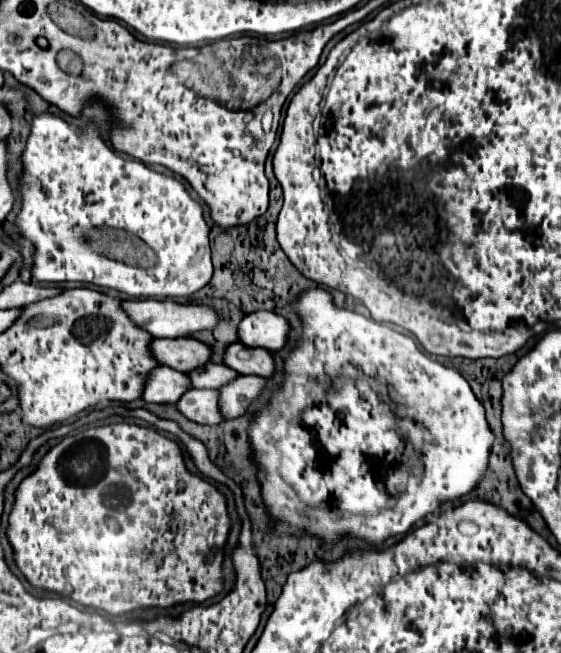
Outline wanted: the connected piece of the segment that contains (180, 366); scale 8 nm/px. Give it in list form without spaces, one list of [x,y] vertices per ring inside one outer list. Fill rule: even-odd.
[[[191,337],[153,339],[149,343],[149,351],[157,361],[157,365],[165,365],[181,373],[205,365],[211,355],[211,349],[207,345],[201,345],[201,341]]]

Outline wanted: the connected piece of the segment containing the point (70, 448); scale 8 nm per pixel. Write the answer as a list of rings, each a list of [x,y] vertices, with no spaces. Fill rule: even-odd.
[[[115,423],[67,435],[43,457],[37,471],[17,489],[7,537],[15,549],[17,565],[31,585],[69,595],[73,601],[65,599],[81,610],[81,621],[104,619],[111,624],[115,613],[187,601],[203,603],[219,593],[227,531],[229,517],[223,495],[185,469],[175,441],[147,427]],[[139,543],[143,543],[141,549],[137,549]],[[151,551],[157,553],[155,559],[147,557]]]

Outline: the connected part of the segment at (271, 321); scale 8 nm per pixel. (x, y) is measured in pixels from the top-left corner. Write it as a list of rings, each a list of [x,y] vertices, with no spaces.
[[[255,311],[243,317],[237,335],[243,345],[277,351],[285,345],[287,331],[289,325],[283,317],[267,311]]]

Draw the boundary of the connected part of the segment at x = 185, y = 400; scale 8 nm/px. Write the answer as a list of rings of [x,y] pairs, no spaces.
[[[189,389],[181,395],[181,399],[175,403],[177,411],[181,411],[189,421],[201,423],[201,425],[215,425],[223,421],[219,417],[217,409],[217,391],[213,389]]]

